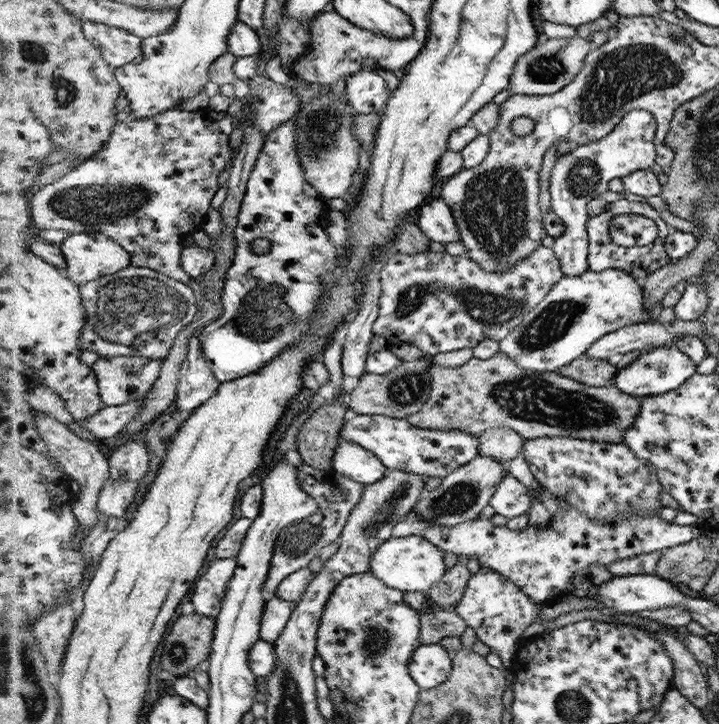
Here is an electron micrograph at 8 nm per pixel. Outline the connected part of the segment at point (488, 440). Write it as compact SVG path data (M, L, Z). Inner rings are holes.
M490 428L479 437L479 454L508 464L522 450L525 439L509 428Z

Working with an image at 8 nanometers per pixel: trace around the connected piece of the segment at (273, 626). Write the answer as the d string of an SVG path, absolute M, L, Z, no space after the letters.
M269 595L262 612L261 640L274 644L285 631L293 610L292 602Z

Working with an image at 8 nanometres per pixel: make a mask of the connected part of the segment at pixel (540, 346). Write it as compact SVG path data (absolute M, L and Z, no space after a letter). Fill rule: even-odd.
M586 270L580 276L564 276L554 285L549 290L548 296L540 301L532 312L526 314L521 326L515 328L514 332L511 332L504 340L499 341L499 351L506 353L523 369L558 372L560 366L570 364L572 360L578 360L594 342L605 334L613 333L624 326L651 322L652 318L648 314L650 310L645 307L645 294L641 280L636 280L624 270Z

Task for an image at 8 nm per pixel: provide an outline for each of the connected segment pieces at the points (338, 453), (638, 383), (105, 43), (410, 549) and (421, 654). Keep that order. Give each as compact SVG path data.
M340 437L333 456L333 469L346 479L371 485L387 473L385 463L371 450L366 450Z
M678 347L650 348L642 351L641 355L626 368L619 369L611 384L637 398L664 394L684 385L696 373L696 366L697 363L685 351L678 350Z
M82 18L87 37L102 49L105 59L118 69L144 54L144 39L134 33Z
M393 536L373 553L370 572L386 583L386 586L407 592L427 592L448 571L444 565L443 550L423 536Z
M440 644L421 645L414 651L409 670L421 689L437 688L450 676L451 660L452 654Z

